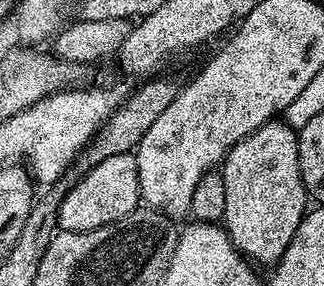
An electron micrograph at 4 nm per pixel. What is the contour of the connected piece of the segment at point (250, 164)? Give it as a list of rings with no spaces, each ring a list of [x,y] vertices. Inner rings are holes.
[[[270,121],[253,134],[243,137],[225,154],[219,167],[223,177],[223,189],[227,193],[227,209],[223,226],[229,232],[229,240],[238,251],[254,264],[276,264],[287,245],[297,236],[301,220],[307,214],[307,192],[299,173],[299,145],[297,131],[283,121]]]

